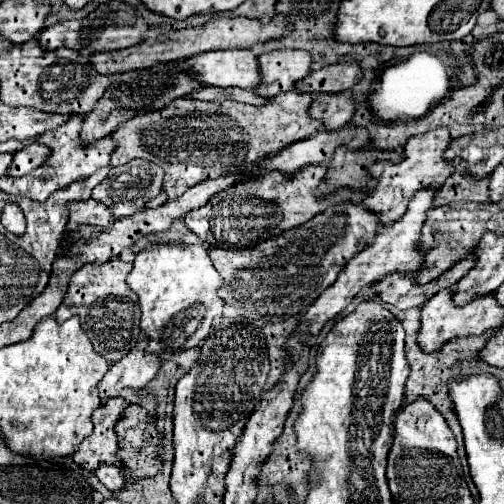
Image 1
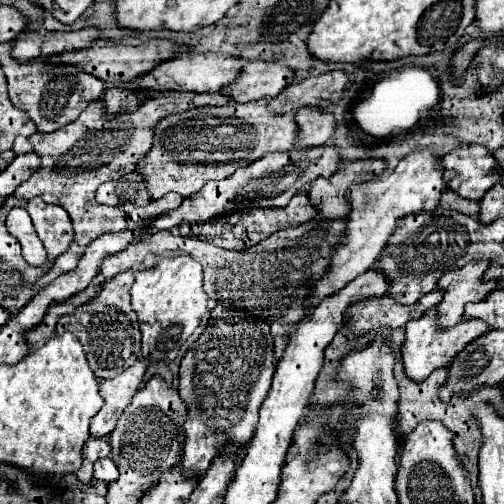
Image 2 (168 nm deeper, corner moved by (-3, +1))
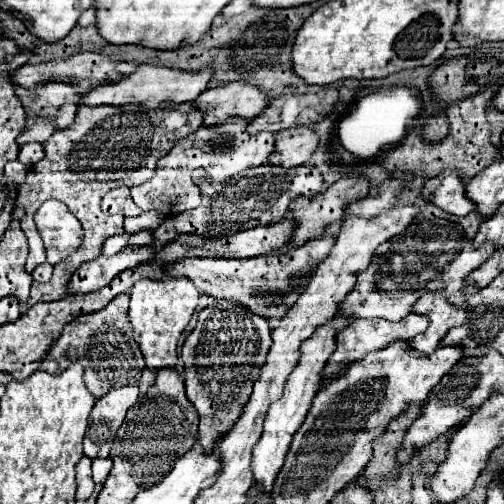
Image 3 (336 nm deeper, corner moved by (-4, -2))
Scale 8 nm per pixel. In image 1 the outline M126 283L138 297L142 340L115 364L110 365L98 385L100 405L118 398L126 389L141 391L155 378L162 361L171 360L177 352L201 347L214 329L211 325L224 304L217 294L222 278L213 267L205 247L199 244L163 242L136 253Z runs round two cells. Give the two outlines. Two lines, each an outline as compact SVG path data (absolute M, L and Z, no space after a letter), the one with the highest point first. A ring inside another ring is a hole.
M163 242L136 253L126 283L138 297L140 327L149 339L147 351L161 361L171 360L177 352L201 347L214 329L211 325L224 304L217 294L222 278L213 267L205 247L199 244Z
M143 337L121 361L110 365L109 371L98 385L100 405L118 398L126 389L141 391L155 378L162 361L147 351L149 342L147 337Z

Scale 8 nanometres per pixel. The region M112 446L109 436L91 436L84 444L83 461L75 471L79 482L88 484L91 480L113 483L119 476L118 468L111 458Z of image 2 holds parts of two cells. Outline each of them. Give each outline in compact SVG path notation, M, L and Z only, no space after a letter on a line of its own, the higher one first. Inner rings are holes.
M109 436L89 437L86 444L84 444L82 465L78 471L75 471L78 481L88 484L93 480L93 470L96 461L111 457L111 454L112 446L110 446Z
M111 457L100 459L96 461L93 470L93 479L97 481L104 481L105 483L113 483L119 476L118 468Z

